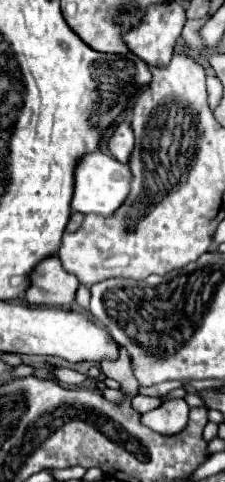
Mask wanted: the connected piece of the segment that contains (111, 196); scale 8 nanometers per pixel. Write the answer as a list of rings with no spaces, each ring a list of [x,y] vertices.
[[[101,151],[85,153],[79,159],[79,165],[75,165],[75,189],[71,199],[71,209],[77,213],[99,213],[99,215],[111,215],[129,195],[129,183],[131,173],[129,167],[115,161],[111,155],[105,155]]]

